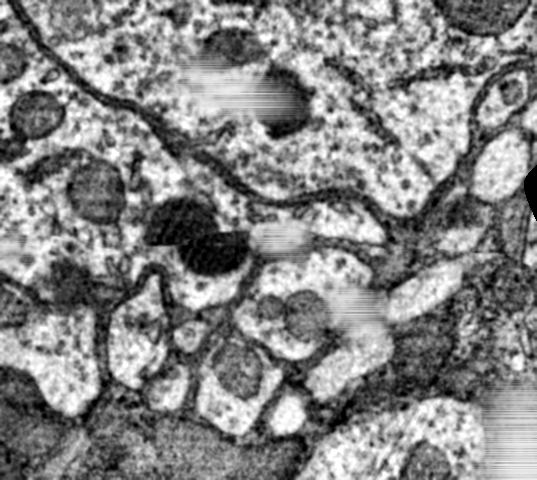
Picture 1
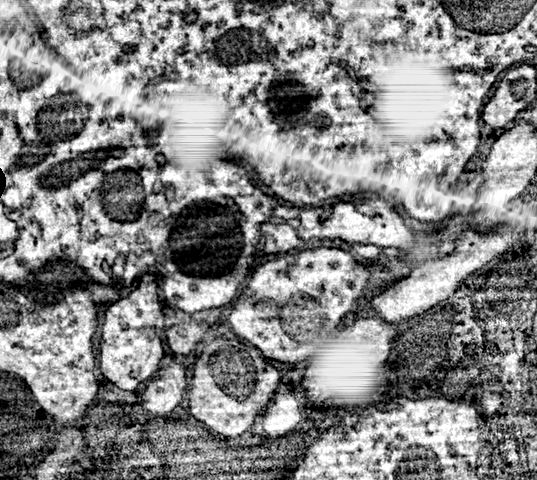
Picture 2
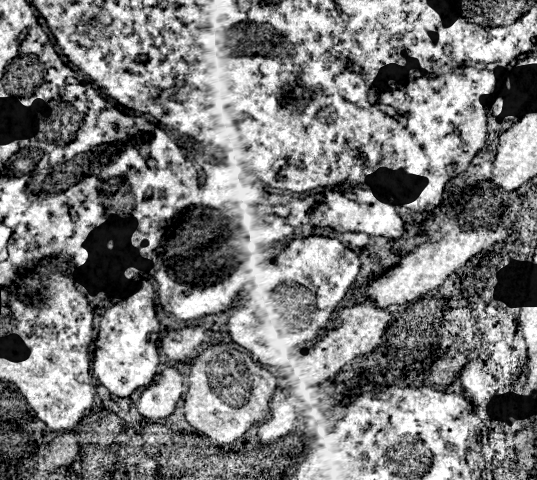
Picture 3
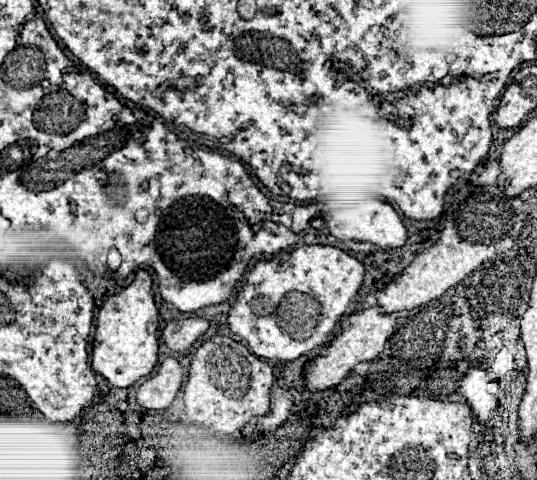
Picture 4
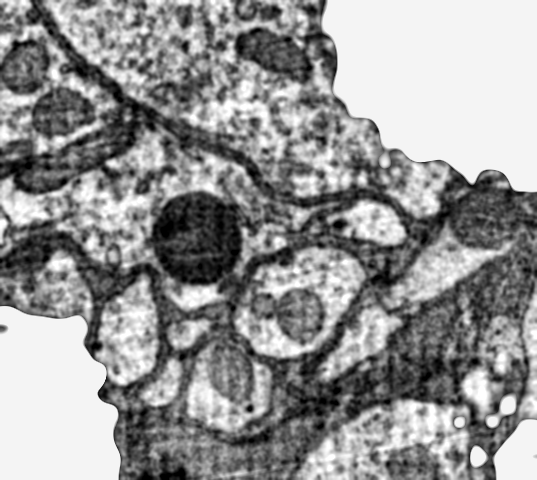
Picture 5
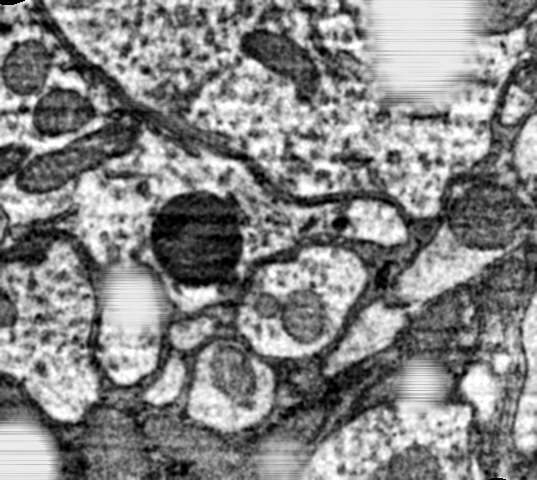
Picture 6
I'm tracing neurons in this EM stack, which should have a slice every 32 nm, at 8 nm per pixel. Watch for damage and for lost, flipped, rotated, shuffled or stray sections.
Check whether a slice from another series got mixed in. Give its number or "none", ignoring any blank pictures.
none

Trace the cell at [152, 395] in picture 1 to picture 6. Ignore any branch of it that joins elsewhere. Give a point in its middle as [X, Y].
[173, 379]

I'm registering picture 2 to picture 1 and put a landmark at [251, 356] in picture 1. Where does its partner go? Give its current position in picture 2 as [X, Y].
[244, 357]

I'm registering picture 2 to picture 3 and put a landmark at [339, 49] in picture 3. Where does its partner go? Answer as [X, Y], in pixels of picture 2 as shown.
[333, 55]

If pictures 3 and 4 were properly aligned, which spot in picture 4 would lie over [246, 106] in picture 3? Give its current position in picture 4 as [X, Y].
[250, 114]

